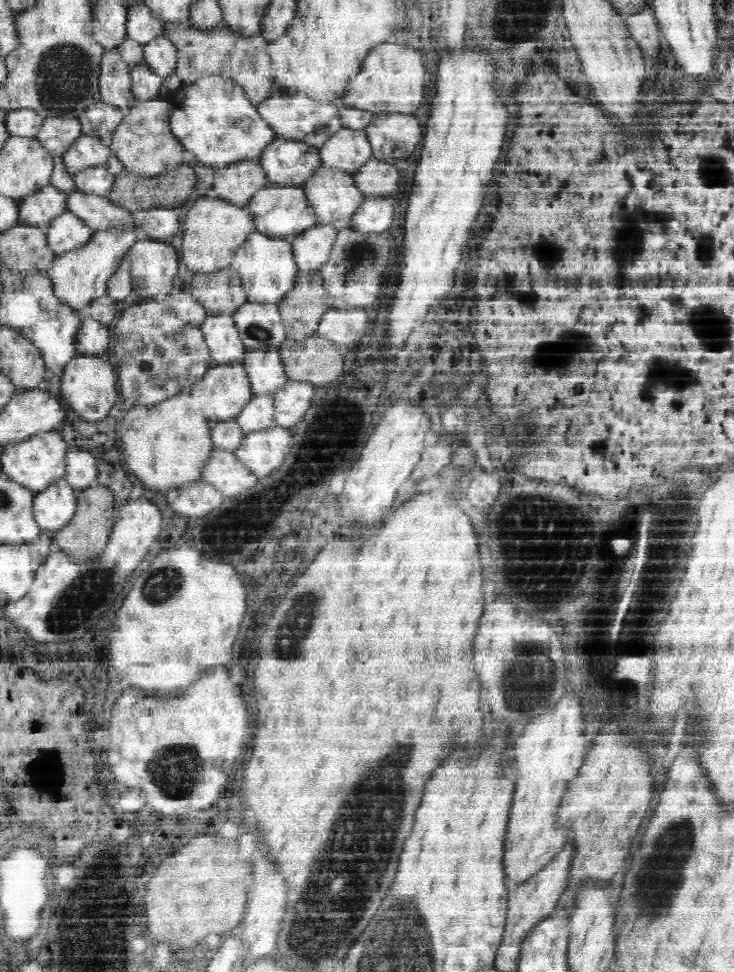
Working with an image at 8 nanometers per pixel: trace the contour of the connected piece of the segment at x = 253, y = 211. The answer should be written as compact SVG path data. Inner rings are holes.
M270 182L252 195L245 208L252 215L255 228L271 236L292 239L319 224L313 206L308 202L302 186L295 187Z

